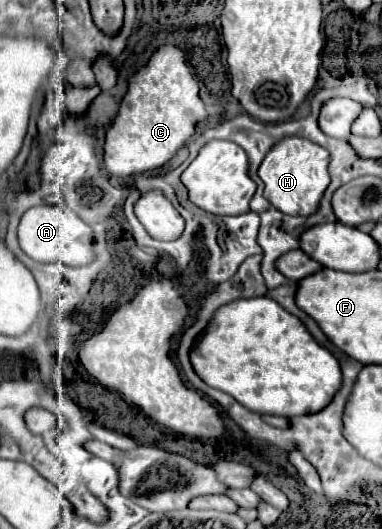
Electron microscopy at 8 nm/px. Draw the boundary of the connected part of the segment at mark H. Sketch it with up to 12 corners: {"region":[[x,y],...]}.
{"region":[[289,135],[263,157],[265,199],[287,215],[317,211],[329,153]]}

